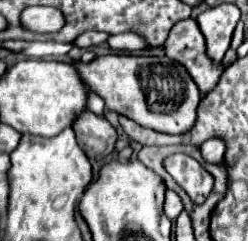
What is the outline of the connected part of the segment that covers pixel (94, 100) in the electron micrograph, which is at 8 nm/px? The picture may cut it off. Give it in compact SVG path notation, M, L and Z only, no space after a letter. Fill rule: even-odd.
M88 90L87 106L93 113L102 116L104 115L104 100L91 90Z

